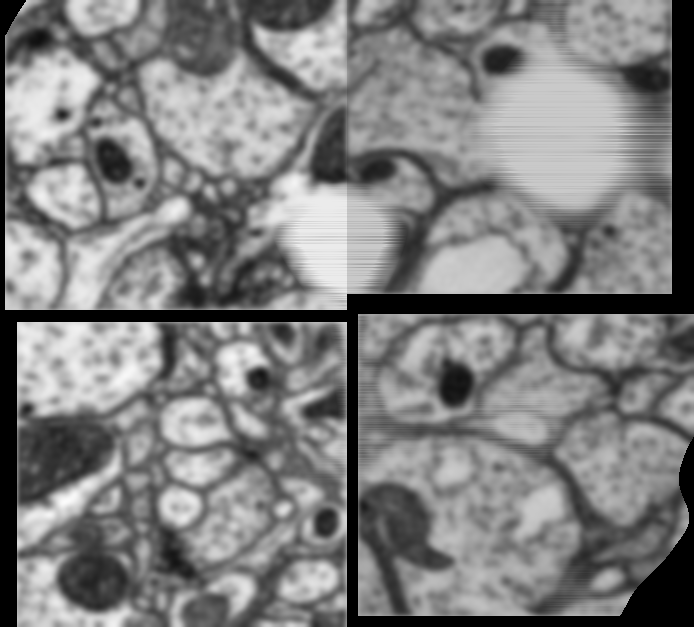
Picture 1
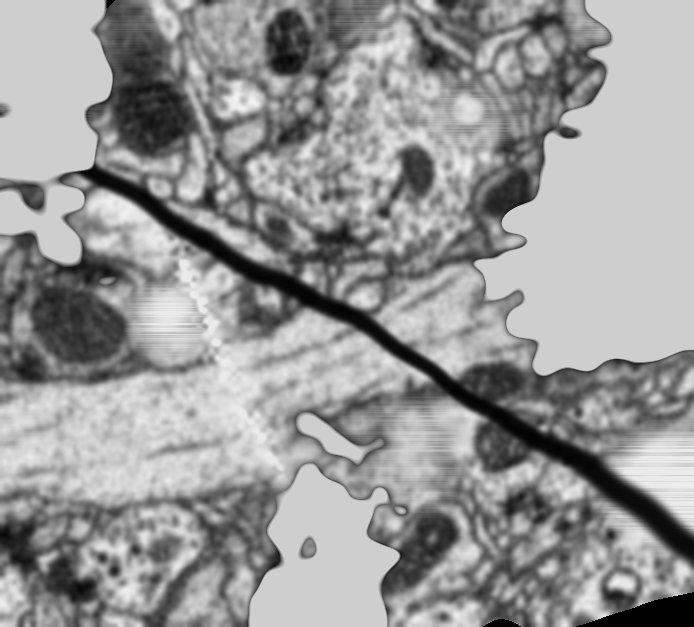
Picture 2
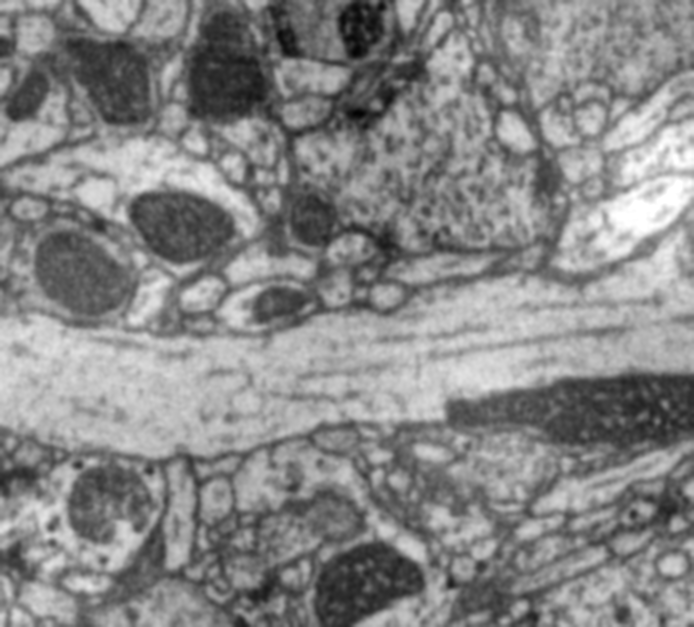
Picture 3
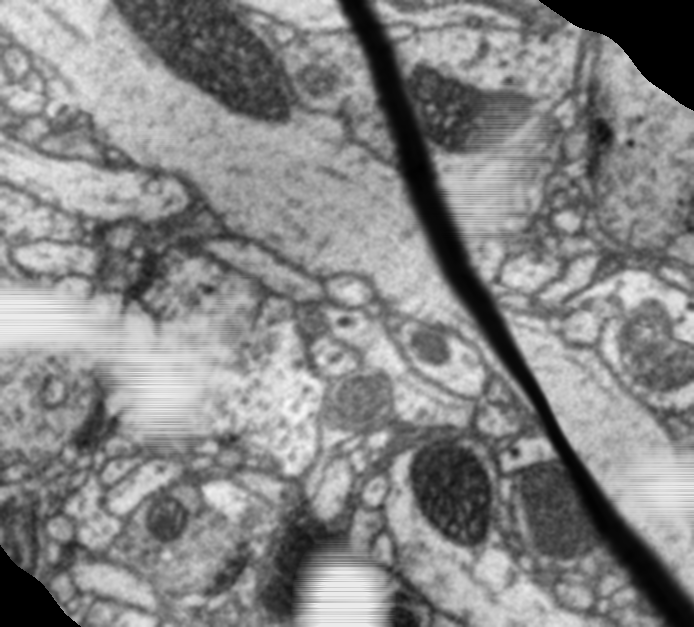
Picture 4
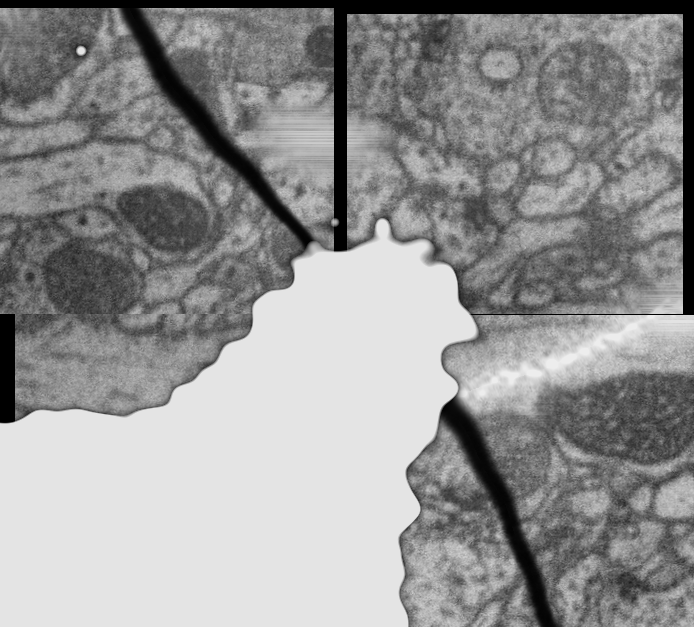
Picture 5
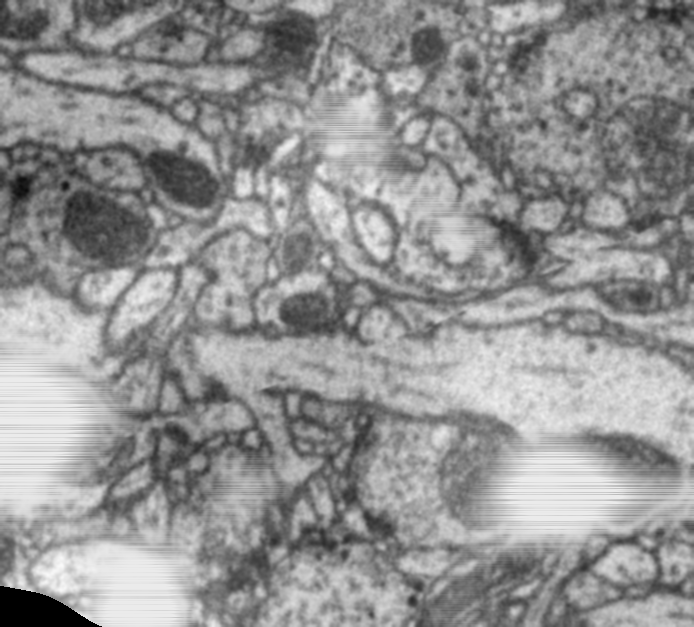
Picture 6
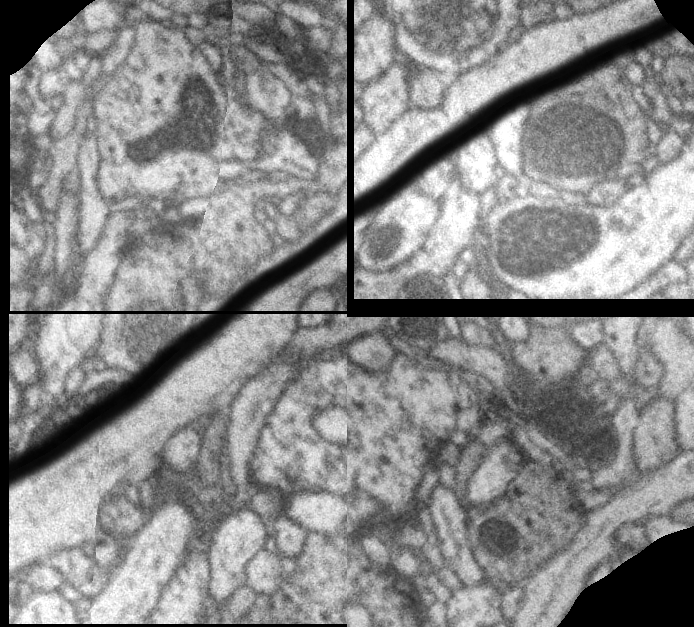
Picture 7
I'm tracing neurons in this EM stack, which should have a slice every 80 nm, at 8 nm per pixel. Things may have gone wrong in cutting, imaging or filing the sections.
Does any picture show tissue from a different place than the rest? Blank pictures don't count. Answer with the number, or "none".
1

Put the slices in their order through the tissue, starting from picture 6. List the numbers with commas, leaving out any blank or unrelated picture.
6, 5, 7, 4, 3, 2

